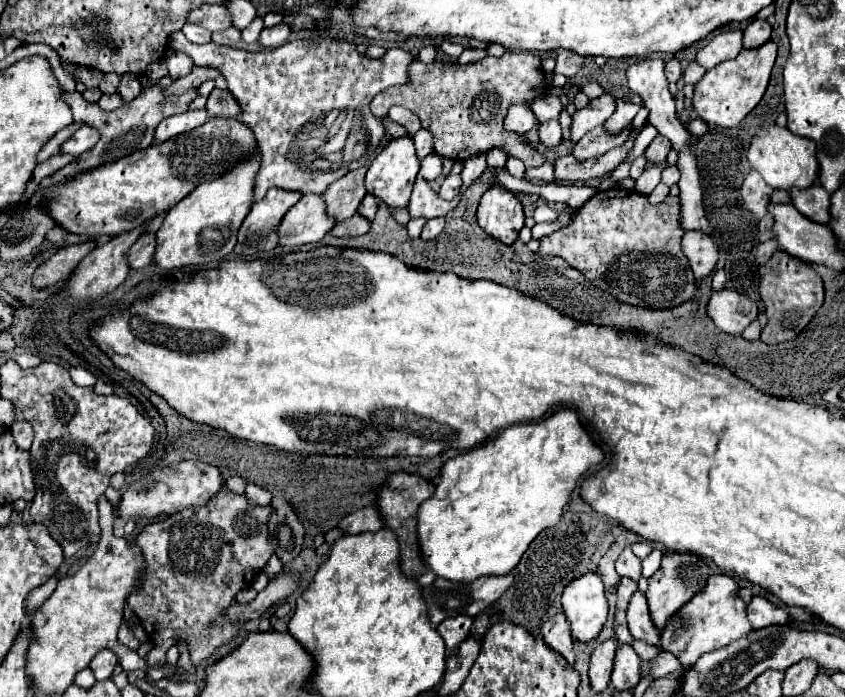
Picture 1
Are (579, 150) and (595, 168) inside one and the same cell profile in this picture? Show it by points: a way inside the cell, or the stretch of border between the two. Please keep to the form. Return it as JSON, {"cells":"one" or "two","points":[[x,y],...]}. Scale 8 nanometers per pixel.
{"cells":"two","points":[[572,154],[579,161],[595,159],[624,144],[632,136]]}

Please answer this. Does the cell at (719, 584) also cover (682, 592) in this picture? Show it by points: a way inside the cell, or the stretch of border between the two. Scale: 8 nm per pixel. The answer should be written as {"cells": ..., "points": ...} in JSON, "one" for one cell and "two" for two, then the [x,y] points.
{"cells":"two","points":[[660,635],[666,623],[692,597],[695,597],[700,591],[704,590],[713,572]]}

